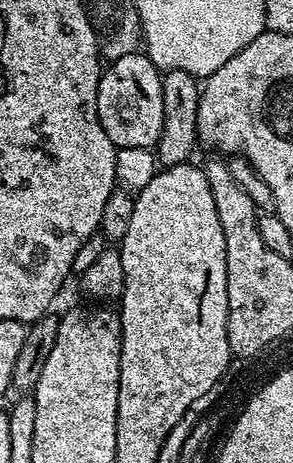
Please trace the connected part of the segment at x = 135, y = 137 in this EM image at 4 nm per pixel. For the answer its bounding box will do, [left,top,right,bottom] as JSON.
[97,67,163,149]

